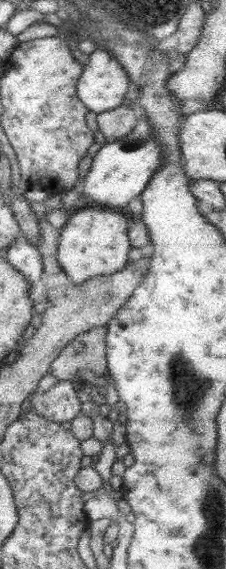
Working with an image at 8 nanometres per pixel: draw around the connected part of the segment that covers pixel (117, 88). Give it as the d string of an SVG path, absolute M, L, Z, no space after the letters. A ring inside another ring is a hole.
M93 36L89 38L97 47L77 81L77 97L89 111L100 114L122 106L130 80L117 58Z

